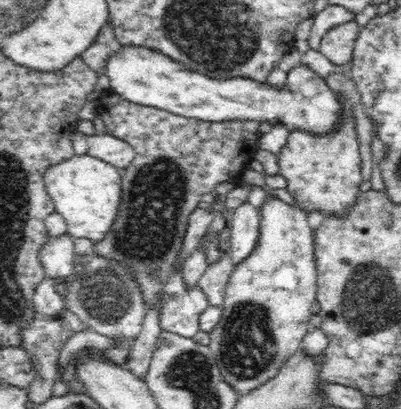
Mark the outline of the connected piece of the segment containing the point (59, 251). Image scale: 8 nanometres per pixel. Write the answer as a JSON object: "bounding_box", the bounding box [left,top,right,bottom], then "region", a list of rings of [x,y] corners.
{"bounding_box":[38,233,76,281],"region":[[[64,233],[60,237],[49,237],[49,241],[40,248],[38,258],[45,270],[46,277],[60,281],[73,279],[76,273],[74,265],[74,242],[72,235]]]}

